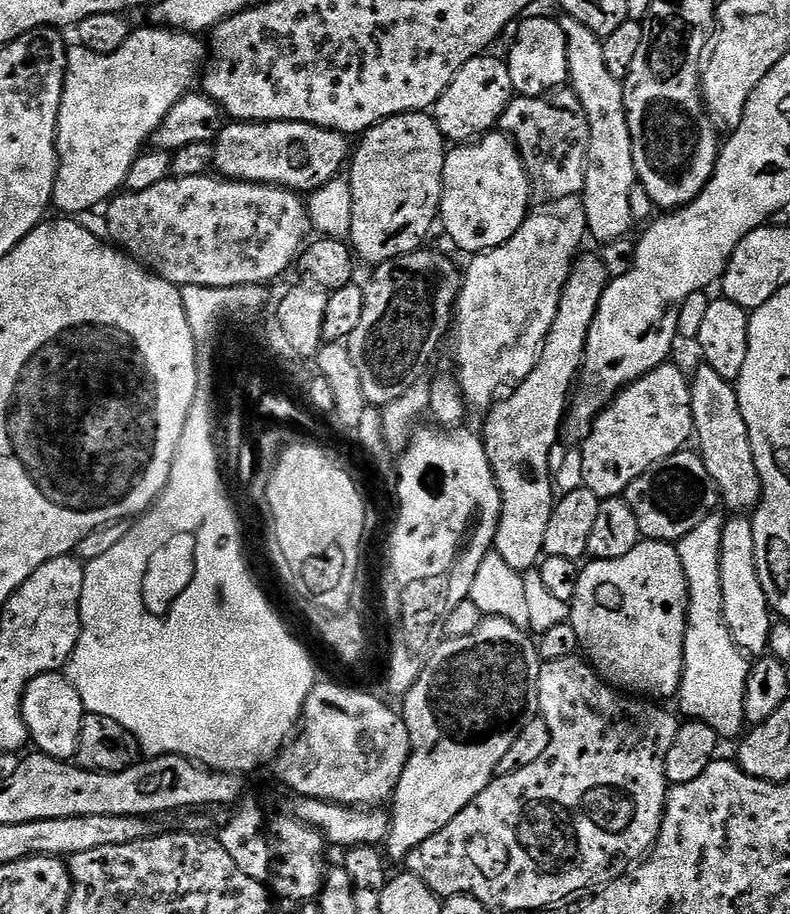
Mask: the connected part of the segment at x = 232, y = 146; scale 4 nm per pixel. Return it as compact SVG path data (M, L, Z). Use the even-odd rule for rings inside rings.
M270 120L267 122L232 122L220 132L214 142L214 168L223 179L245 180L251 184L274 184L277 188L291 188L297 194L311 194L345 171L350 160L349 137L343 132L331 132L313 124L297 120Z

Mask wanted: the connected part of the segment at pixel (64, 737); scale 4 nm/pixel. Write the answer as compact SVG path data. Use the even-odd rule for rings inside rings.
M47 672L34 678L26 686L20 709L28 727L31 743L33 745L36 743L37 753L55 760L71 761L75 757L86 713L82 698L78 698L78 690L74 690L67 675L60 672Z

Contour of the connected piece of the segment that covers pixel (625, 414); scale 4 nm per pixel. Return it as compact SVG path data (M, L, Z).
M672 362L659 364L654 370L650 370L642 378L638 378L633 384L627 384L626 387L620 389L616 393L611 402L600 411L600 417L594 422L594 426L590 430L590 434L585 438L582 447L579 449L582 458L582 474L584 475L583 487L589 488L595 496L601 498L620 498L623 497L624 491L630 486L630 482L634 482L634 478L638 478L638 474L646 474L646 470L650 470L650 466L654 466L654 462L662 462L662 458L670 458L670 454L681 451L685 447L684 444L693 439L692 431L692 385L689 377L684 376L684 372L680 368L675 368Z

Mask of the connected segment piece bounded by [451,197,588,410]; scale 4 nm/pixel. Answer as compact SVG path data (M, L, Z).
M572 197L556 200L536 211L524 219L514 238L489 252L475 253L469 259L472 261L468 264L468 272L466 268L462 276L460 297L456 299L454 313L452 356L456 359L454 375L459 380L461 394L473 409L491 408L501 393L521 384L540 361L544 339L550 334L558 314L562 290L570 278L572 264L581 251L580 243L588 236L583 199Z

